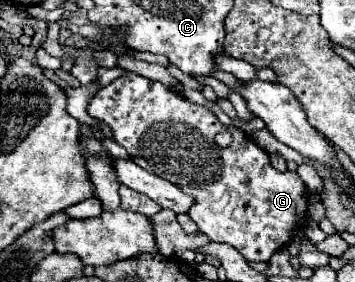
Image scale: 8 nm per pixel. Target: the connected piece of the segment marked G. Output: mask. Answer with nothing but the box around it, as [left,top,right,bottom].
[88,72,310,262]

